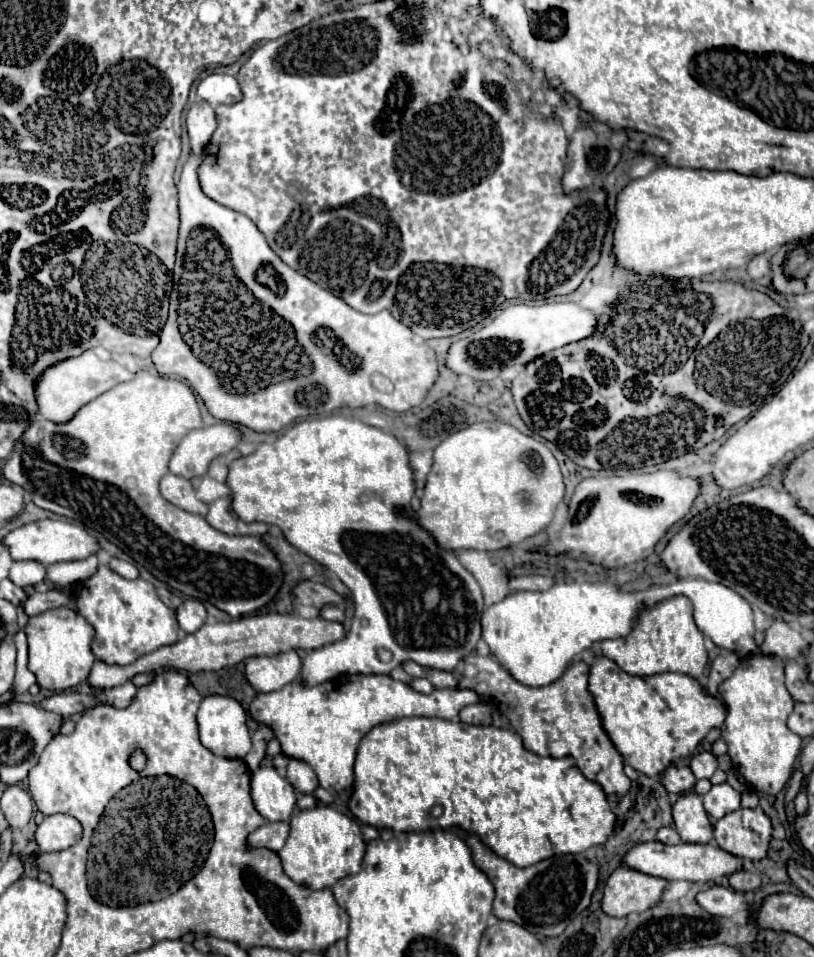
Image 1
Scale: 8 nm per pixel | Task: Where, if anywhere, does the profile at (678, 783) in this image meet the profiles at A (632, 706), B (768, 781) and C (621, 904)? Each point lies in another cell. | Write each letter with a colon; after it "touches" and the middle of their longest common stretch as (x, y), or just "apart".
A: touches (668, 767)
B: apart
C: apart

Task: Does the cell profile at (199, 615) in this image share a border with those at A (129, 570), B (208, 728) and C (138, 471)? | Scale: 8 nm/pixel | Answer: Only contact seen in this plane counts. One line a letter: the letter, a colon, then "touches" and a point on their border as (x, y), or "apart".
A: apart
B: apart
C: touches (194, 598)

